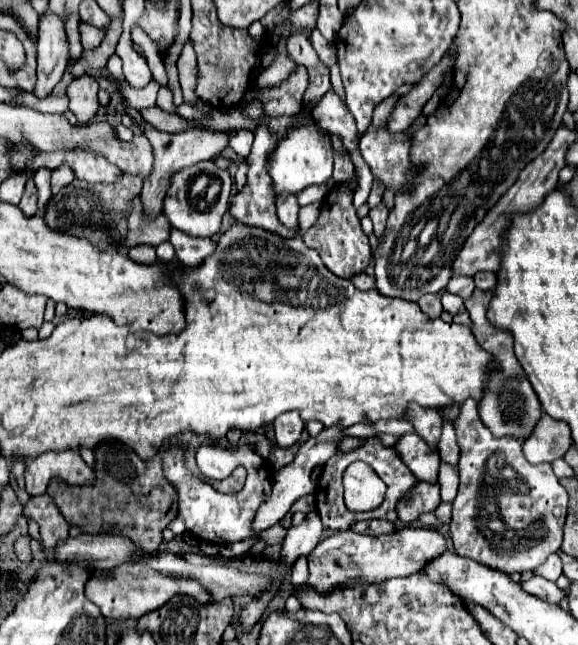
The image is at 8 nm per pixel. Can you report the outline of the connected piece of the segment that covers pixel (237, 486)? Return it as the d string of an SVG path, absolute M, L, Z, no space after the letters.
M235 469L233 475L229 475L227 481L219 483L219 491L223 493L237 493L243 489L243 483L245 483L245 469Z

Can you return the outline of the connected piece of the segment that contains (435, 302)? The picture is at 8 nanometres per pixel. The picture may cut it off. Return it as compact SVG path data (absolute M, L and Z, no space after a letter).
M425 295L425 297L421 297L417 303L419 303L421 311L427 313L429 317L439 317L441 311L443 311L443 307L441 307L441 297L439 297L439 295Z

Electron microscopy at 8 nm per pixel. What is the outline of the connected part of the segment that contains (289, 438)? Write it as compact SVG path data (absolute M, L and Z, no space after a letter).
M287 411L285 415L279 415L273 421L273 431L275 431L275 443L279 447L289 447L297 443L301 431L303 431L303 421L297 415L297 411Z

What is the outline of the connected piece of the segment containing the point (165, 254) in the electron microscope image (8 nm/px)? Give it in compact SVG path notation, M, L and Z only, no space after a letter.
M169 241L161 243L161 245L157 247L157 257L159 257L163 263L171 263L171 261L175 259L175 251L173 251L173 245L171 245Z

